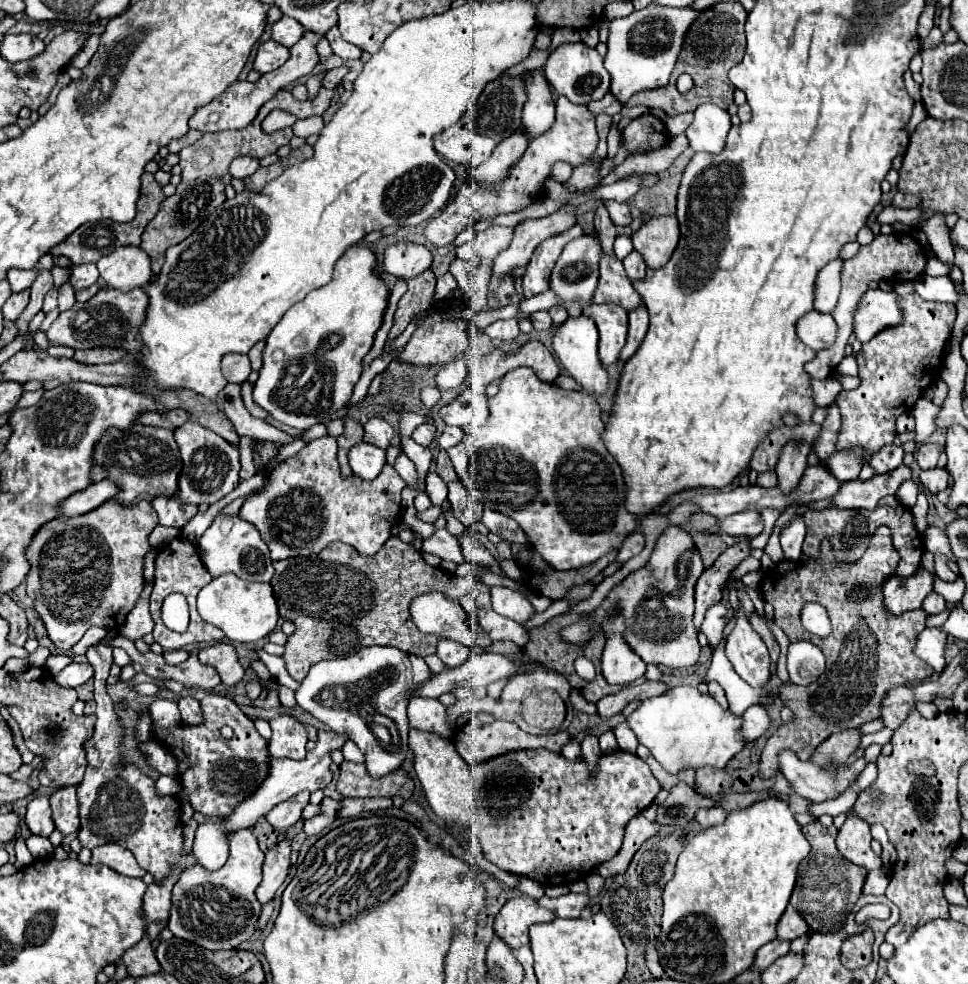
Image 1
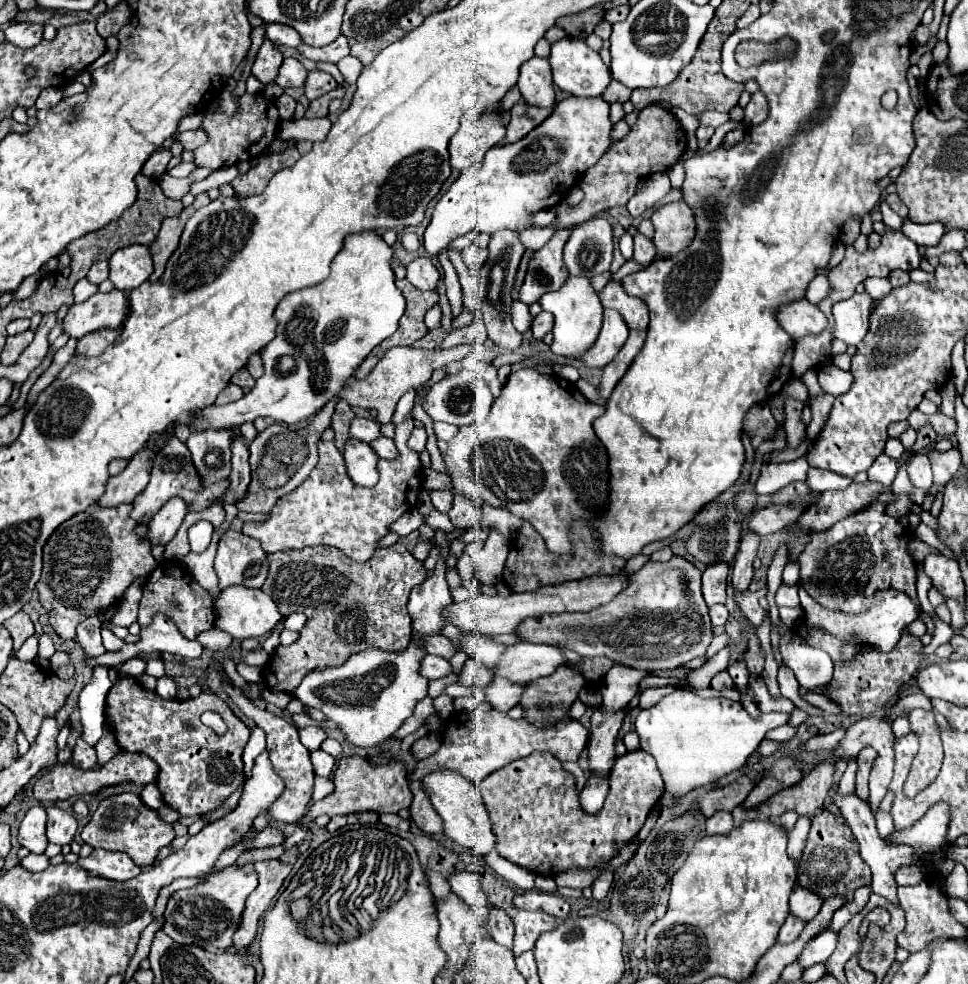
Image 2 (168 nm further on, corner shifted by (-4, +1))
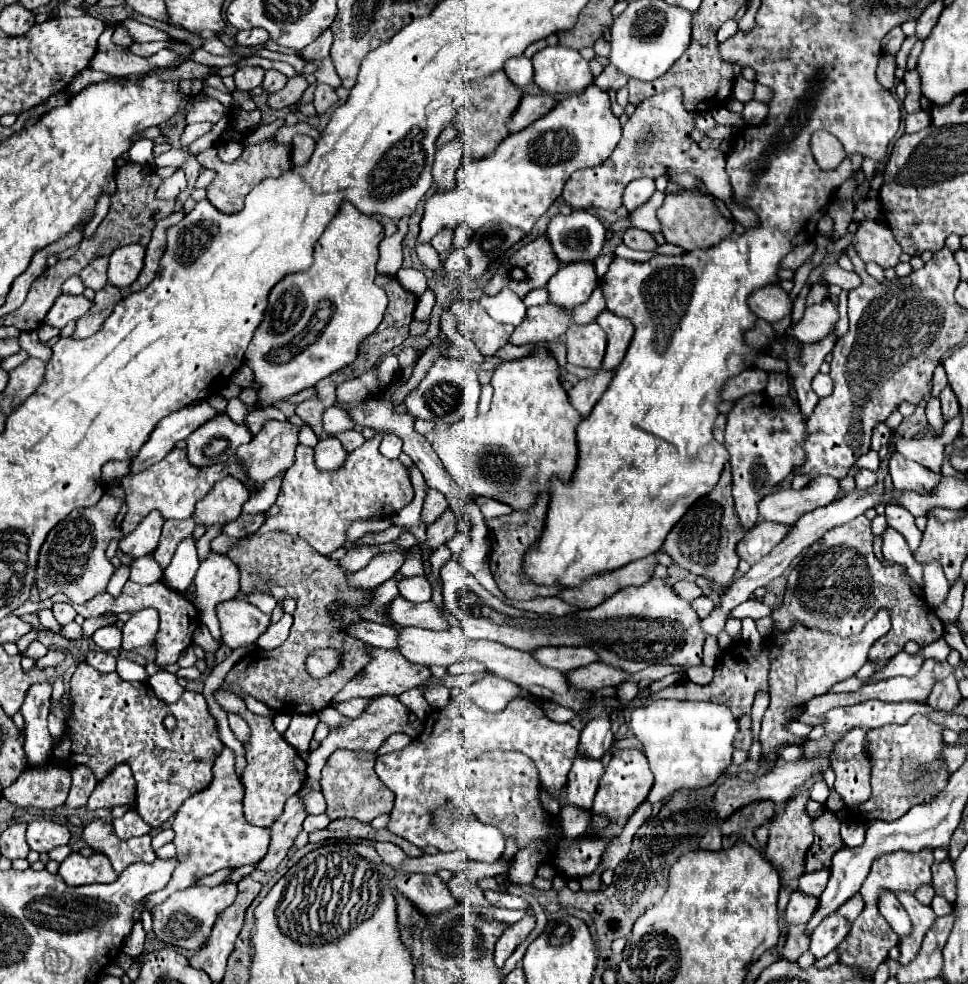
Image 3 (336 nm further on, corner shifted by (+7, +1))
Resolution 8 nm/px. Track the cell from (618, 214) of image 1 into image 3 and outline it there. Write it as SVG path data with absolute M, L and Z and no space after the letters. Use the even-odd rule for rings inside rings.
M639 178L639 180L631 182L631 184L625 188L623 206L625 206L629 212L633 212L633 210L639 208L645 200L649 200L653 192L655 192L655 180L651 180L651 178Z

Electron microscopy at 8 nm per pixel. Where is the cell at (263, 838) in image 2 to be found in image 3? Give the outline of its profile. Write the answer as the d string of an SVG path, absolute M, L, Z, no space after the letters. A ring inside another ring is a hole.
M225 748L217 754L213 762L213 780L207 788L189 796L173 818L173 844L177 848L175 854L175 872L171 882L147 896L145 910L151 910L157 902L163 902L175 890L185 890L195 880L209 876L223 868L239 868L239 866L255 866L267 852L267 828L247 824L241 808L243 786L235 772L235 754L231 748Z

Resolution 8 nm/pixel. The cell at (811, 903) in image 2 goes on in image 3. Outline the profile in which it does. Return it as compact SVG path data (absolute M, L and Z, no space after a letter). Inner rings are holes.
M823 868L823 870L817 870L817 872L807 872L807 874L801 876L797 890L805 892L805 894L811 894L811 896L821 896L821 892L827 886L829 874L831 874L829 868Z

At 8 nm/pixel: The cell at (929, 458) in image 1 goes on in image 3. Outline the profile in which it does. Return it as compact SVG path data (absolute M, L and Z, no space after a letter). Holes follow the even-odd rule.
M895 454L889 460L889 472L893 478L893 486L901 492L917 492L917 494L931 494L935 486L941 482L941 474L931 472L929 468Z

